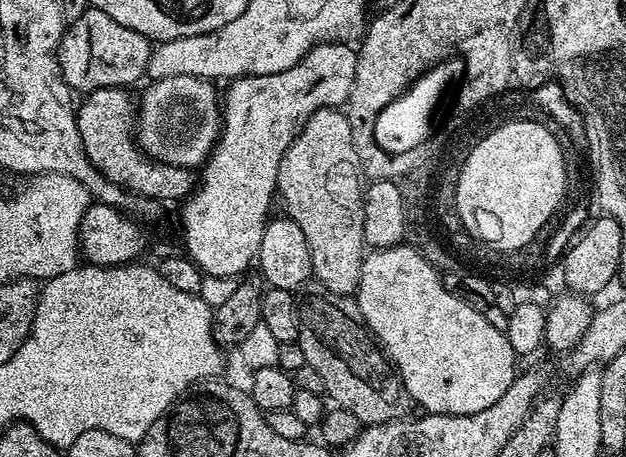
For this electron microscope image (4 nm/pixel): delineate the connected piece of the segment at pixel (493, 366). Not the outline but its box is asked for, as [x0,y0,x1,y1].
[354,246,518,416]

